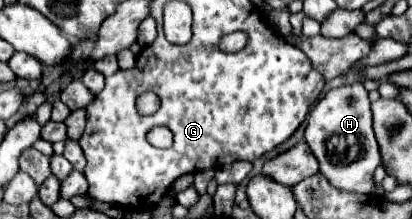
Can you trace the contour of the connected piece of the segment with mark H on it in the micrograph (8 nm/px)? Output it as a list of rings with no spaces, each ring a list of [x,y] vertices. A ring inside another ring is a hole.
[[[361,82],[329,90],[307,116],[305,140],[319,160],[321,174],[339,190],[369,194],[373,190],[373,170],[379,162],[379,146],[371,128],[371,104]]]

